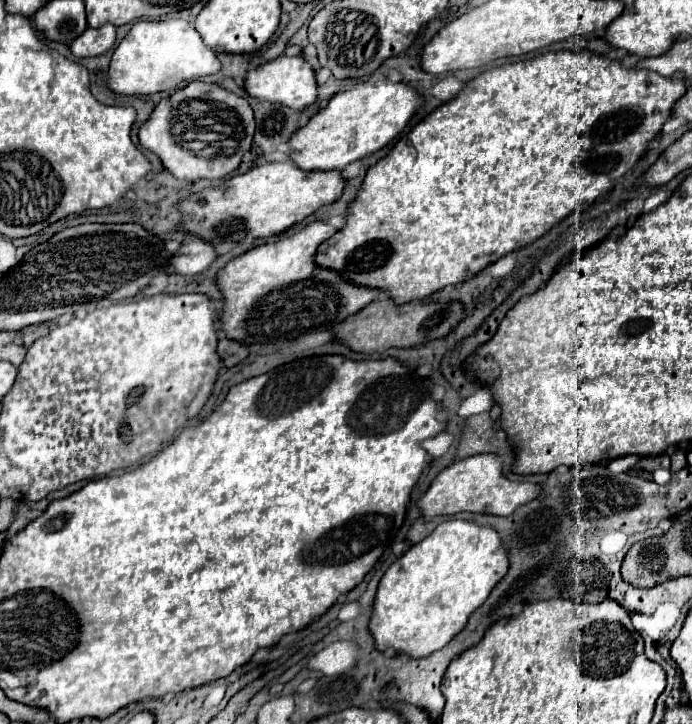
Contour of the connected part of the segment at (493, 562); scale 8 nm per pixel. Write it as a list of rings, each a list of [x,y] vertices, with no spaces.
[[[462,519],[440,523],[424,541],[410,547],[396,563],[392,563],[380,579],[370,619],[376,649],[386,651],[394,647],[398,653],[410,653],[412,657],[424,657],[442,649],[456,633],[462,631],[462,627],[466,627],[470,615],[488,599],[494,585],[508,573],[508,567],[508,551],[498,531],[490,525]]]

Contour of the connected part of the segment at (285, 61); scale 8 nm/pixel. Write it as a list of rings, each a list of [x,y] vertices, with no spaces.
[[[278,57],[266,65],[260,65],[256,71],[250,71],[246,75],[246,91],[250,97],[280,103],[294,111],[302,111],[308,105],[312,105],[318,97],[318,83],[314,69],[302,59],[302,57]]]

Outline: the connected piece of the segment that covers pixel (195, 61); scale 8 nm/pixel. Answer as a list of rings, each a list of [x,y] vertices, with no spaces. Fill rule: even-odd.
[[[184,19],[138,21],[116,47],[110,61],[110,89],[124,95],[174,93],[190,81],[220,71],[216,53],[204,45],[192,23]]]

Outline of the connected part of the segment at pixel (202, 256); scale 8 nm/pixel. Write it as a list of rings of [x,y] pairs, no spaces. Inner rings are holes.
[[[196,237],[190,239],[180,247],[180,251],[174,255],[174,273],[182,275],[196,275],[202,273],[212,265],[212,261],[218,257],[214,245],[208,241]]]

